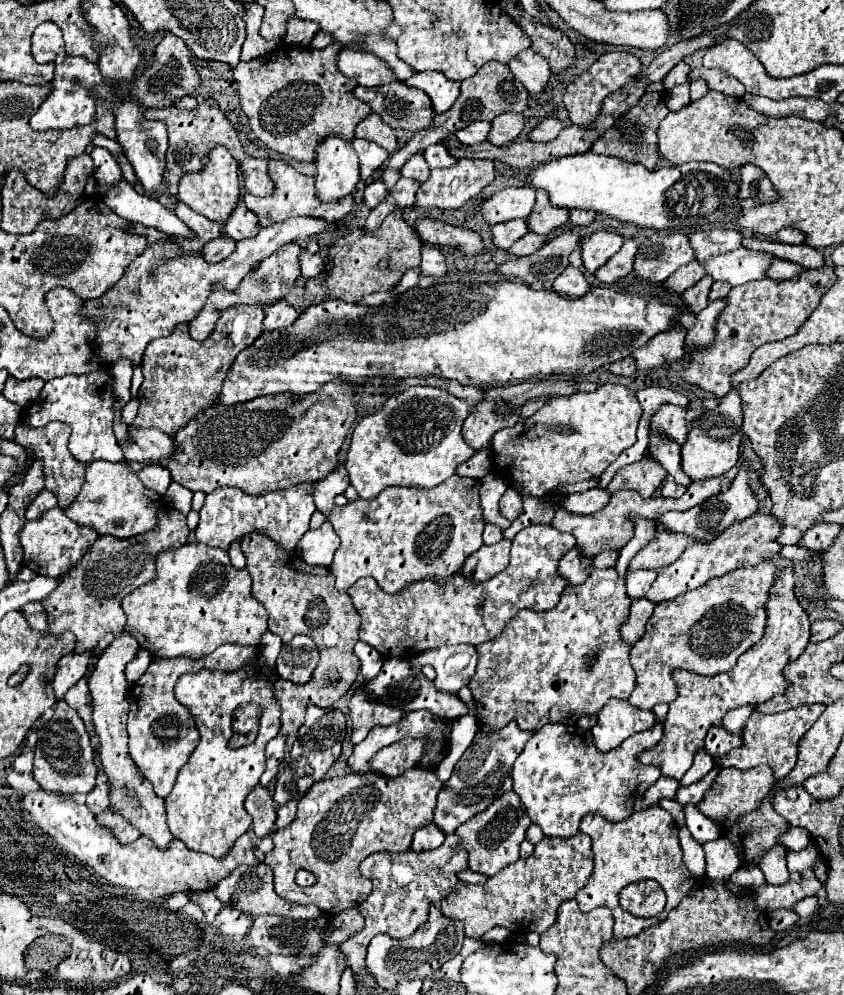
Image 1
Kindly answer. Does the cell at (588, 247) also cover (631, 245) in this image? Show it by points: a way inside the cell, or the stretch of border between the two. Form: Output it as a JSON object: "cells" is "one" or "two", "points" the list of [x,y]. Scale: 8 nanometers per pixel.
{"cells":"two","points":[[594,274],[600,267],[603,267],[614,255],[616,255],[618,251],[620,251],[625,241]]}

